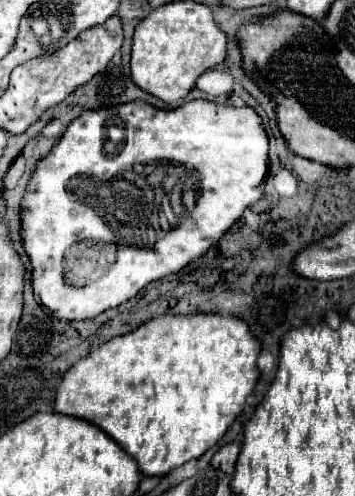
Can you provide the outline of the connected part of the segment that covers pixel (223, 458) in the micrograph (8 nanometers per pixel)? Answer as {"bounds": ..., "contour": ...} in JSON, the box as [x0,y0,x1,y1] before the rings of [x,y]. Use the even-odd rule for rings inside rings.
{"bounds":[213,443,241,475],"contour":[[[229,443],[225,447],[221,447],[215,457],[213,457],[213,467],[221,469],[223,473],[227,475],[233,475],[235,473],[235,463],[237,463],[237,457],[239,457],[239,451],[241,451],[241,443]]]}

